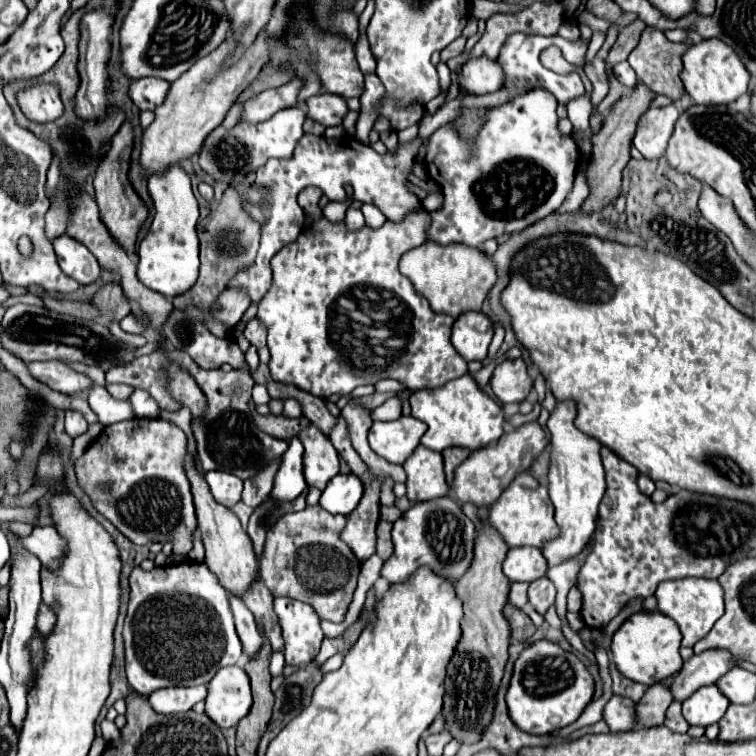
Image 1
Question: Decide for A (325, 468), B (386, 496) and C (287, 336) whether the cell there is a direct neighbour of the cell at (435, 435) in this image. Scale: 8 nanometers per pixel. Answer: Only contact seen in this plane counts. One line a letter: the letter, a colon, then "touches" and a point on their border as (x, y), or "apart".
A: apart
B: apart
C: touches (440, 386)

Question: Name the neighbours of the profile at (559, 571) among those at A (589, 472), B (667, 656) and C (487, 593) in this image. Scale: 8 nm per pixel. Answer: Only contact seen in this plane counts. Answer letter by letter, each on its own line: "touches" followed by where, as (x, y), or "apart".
A: touches (568, 558)
B: apart
C: apart

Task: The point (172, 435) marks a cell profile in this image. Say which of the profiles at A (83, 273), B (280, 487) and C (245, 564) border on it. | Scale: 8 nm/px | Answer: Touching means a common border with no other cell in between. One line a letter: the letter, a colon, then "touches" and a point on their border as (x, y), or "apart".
A: apart
B: apart
C: touches (190, 491)

